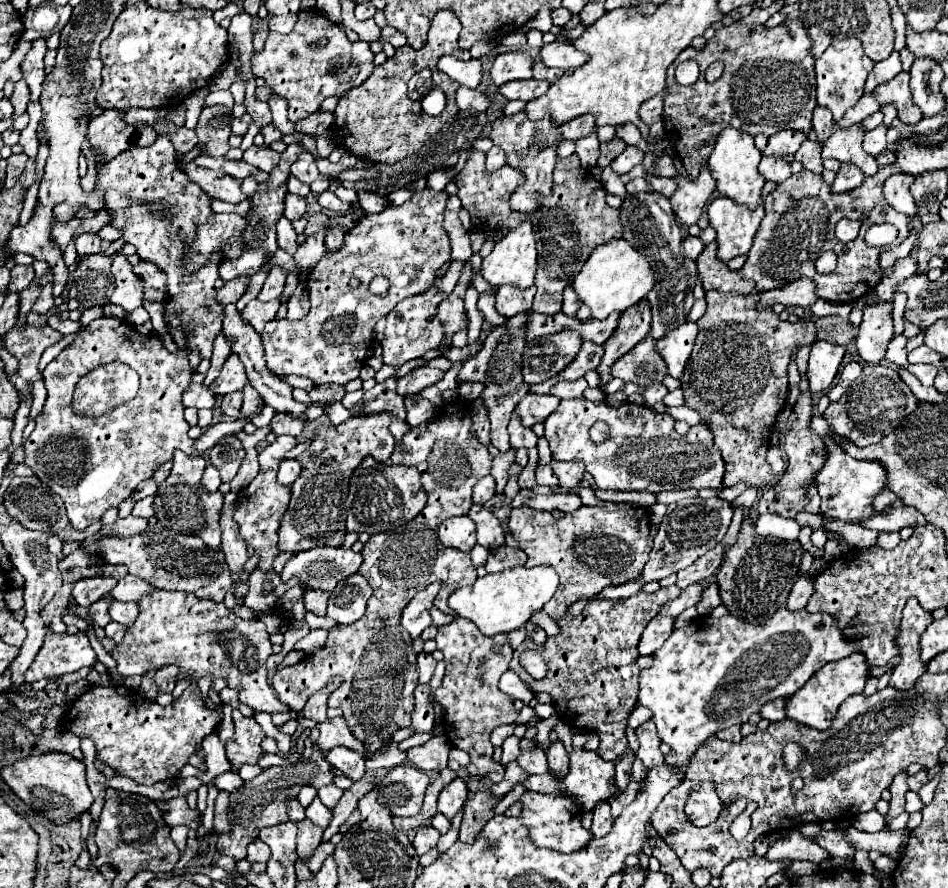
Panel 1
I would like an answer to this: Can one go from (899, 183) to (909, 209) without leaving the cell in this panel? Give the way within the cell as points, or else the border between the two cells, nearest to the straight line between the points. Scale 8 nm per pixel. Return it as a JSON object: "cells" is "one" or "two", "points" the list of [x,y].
{"cells":"one","points":[[901,196]]}

